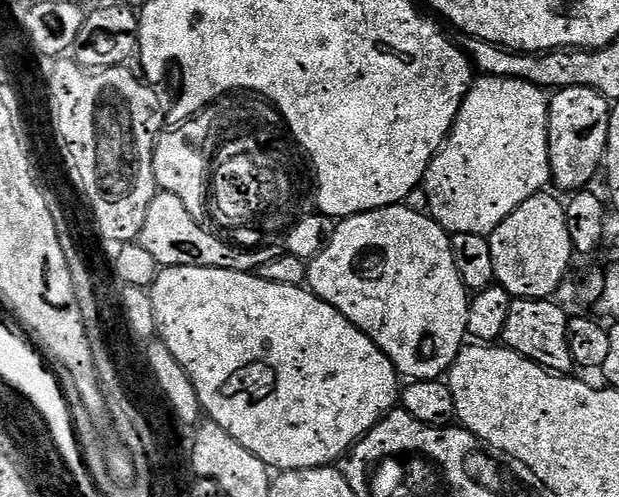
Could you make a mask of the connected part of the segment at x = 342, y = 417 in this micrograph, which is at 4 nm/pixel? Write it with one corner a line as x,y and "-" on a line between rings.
176,266
162,268
154,283
148,288
152,298
152,310
156,310
156,336
168,350
172,350
172,358
184,366
188,378
192,378
192,386
196,386
196,394
200,398
203,413
213,423
219,424
244,450
252,450
256,458
260,458
271,470
282,472
303,472
306,468
324,468
342,459
342,455
355,444
358,439
382,417
387,416
400,404
400,377
394,363
364,334
355,324
348,322
340,310
328,306
320,297
302,286
284,286
276,282
261,280
256,274
237,272
236,270
216,270
200,266

